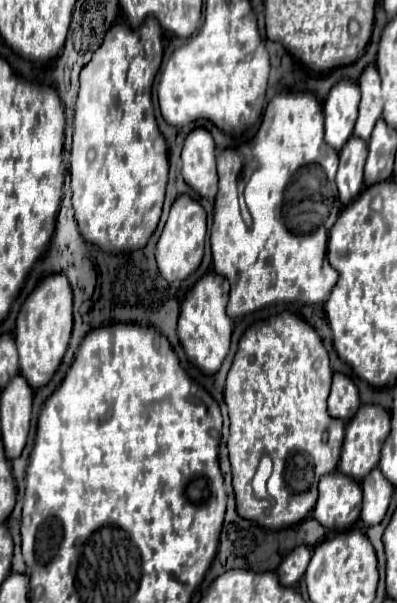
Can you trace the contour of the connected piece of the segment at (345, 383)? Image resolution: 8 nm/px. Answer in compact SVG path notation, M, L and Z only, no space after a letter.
M341 372L333 374L327 404L329 404L329 414L333 418L341 418L341 420L349 420L349 414L353 414L353 410L357 410L359 392L349 376L345 376Z

